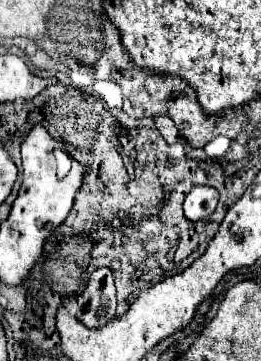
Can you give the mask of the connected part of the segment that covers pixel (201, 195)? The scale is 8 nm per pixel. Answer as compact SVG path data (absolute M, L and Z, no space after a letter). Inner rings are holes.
M194 186L184 200L184 214L188 220L208 218L218 204L218 190L212 186Z

